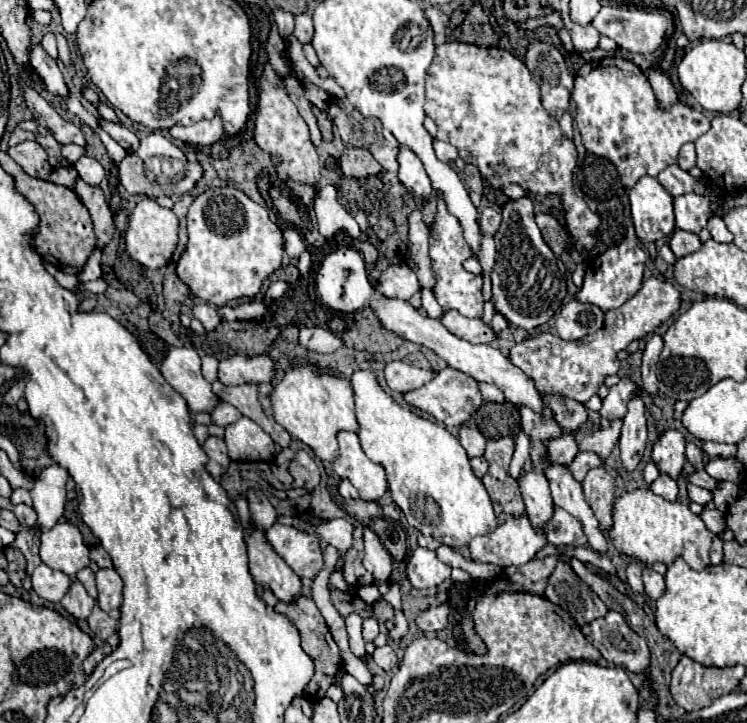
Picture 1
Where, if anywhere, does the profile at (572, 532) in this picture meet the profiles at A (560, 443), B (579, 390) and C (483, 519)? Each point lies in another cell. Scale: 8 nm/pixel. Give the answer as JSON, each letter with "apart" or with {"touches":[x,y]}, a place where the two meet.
{"A":"apart","B":"apart","C":"apart"}

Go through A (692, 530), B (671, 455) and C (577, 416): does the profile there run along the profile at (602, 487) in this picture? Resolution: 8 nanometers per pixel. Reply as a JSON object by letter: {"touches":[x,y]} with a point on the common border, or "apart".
{"A":{"touches":[612,514]},"B":"apart","C":"apart"}

